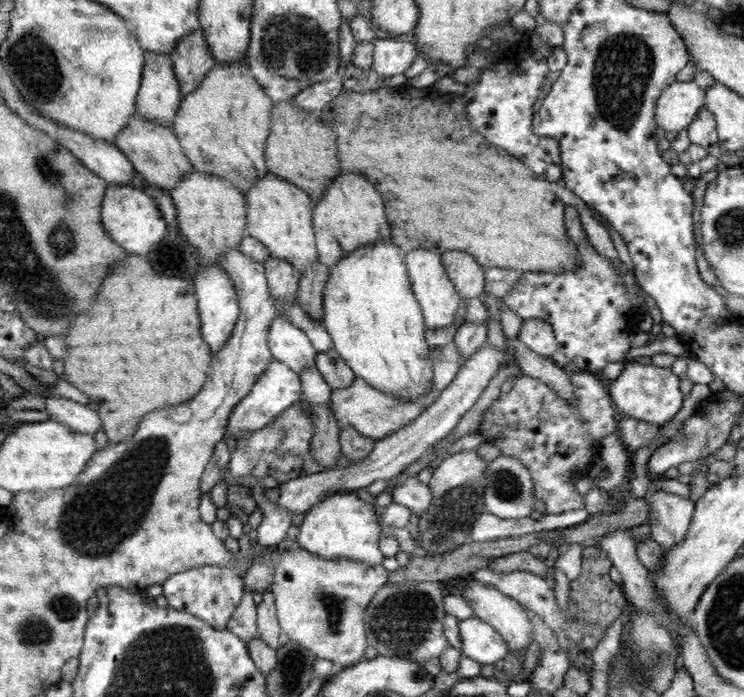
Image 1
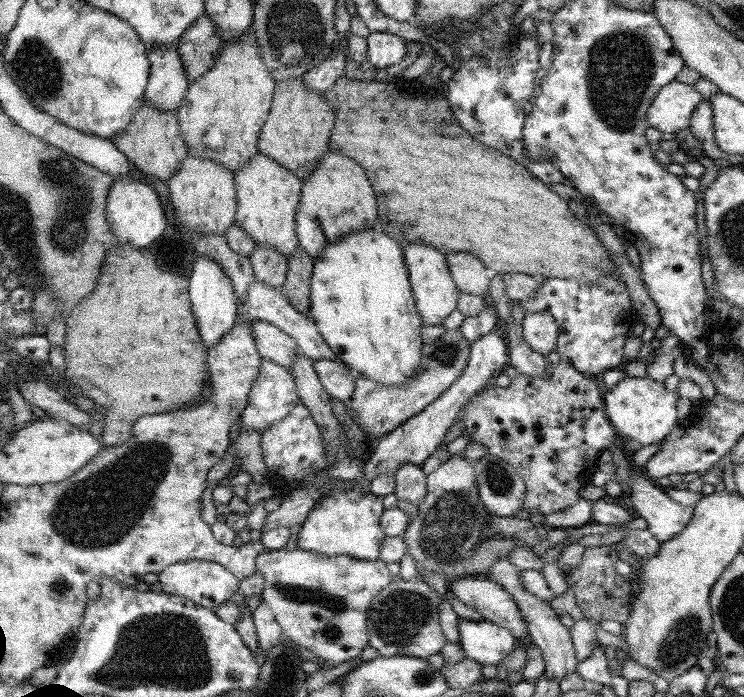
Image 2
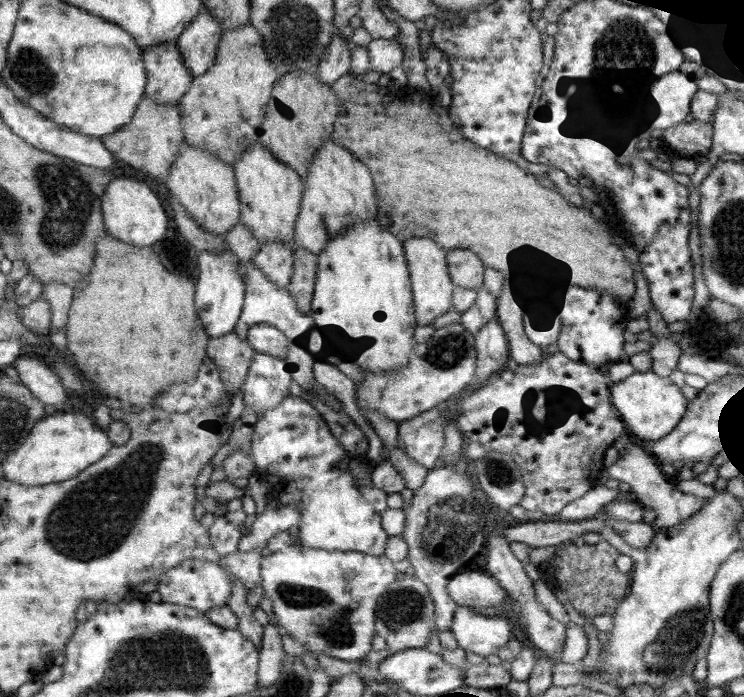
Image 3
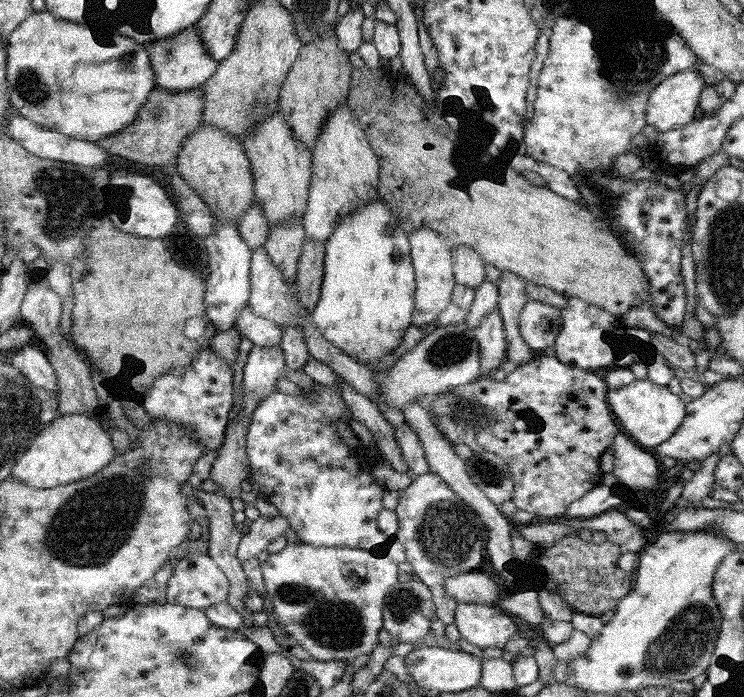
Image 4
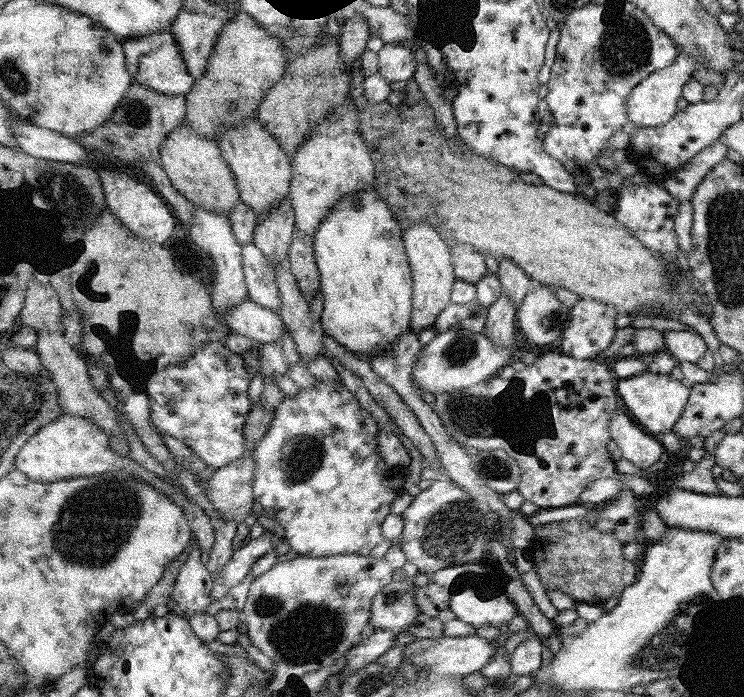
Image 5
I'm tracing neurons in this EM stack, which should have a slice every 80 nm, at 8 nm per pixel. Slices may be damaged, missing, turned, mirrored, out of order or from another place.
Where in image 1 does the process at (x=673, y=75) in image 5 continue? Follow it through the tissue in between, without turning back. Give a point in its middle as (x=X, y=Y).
(x=677, y=108)

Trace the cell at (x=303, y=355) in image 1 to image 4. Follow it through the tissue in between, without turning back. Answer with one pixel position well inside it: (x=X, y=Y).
(x=262, y=332)

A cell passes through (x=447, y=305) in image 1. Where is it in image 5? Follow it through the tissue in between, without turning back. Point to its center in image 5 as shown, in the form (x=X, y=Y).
(x=434, y=276)

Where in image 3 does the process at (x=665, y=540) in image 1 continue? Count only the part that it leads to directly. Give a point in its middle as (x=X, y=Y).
(x=647, y=483)

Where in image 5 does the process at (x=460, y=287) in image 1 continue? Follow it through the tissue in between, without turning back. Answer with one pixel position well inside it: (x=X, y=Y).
(x=468, y=265)

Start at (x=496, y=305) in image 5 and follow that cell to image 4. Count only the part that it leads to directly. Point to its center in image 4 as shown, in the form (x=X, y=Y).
(x=489, y=333)

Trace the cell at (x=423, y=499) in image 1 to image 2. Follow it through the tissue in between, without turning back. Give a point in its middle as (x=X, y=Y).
(x=410, y=482)

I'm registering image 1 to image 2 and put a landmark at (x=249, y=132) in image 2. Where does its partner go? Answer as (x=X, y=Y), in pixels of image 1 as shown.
(x=251, y=141)

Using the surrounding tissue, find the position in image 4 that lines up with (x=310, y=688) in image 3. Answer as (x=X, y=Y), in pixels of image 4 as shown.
(x=317, y=687)

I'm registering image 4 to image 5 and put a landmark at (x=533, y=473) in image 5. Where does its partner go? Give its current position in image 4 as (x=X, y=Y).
(x=523, y=479)

